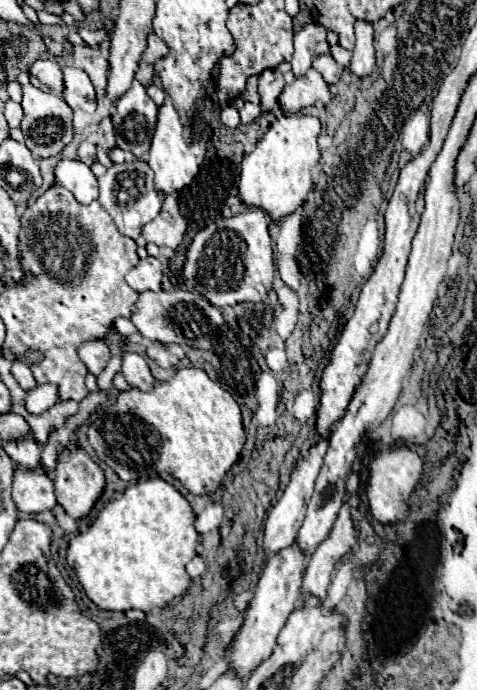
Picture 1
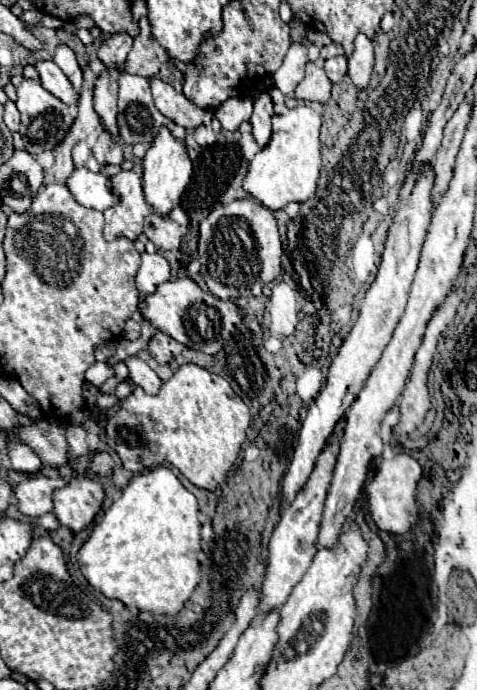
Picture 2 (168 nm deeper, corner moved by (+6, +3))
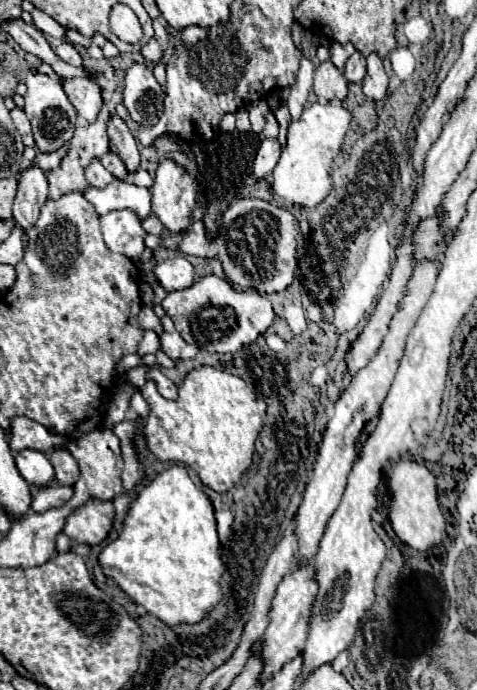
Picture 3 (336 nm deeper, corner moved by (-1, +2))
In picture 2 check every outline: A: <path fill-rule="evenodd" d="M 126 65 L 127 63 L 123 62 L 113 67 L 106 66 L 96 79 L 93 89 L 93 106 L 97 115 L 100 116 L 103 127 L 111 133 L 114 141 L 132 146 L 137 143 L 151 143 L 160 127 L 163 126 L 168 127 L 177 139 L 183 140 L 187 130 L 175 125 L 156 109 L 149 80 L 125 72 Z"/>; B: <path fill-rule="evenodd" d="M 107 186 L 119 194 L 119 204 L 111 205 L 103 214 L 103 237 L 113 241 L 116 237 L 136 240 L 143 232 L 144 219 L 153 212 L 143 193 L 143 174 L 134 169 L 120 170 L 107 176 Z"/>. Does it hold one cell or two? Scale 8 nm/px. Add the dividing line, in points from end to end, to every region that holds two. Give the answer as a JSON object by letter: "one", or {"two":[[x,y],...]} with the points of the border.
{"A":{"two":[[124,72],[118,79],[116,102],[116,126],[117,135],[120,140]]},"B":"one"}

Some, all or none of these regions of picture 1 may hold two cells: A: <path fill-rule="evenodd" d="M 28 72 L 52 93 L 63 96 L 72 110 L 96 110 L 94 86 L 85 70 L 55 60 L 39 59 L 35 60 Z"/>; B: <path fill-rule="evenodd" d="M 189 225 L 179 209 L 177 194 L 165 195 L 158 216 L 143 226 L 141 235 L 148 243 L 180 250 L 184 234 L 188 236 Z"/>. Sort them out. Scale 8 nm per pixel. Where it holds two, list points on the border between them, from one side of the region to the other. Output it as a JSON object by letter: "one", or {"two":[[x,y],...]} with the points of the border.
{"A":{"two":[[62,64],[60,67],[64,86],[62,95]]},"B":"one"}

